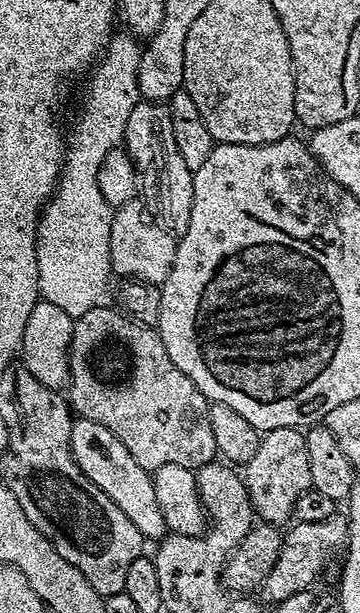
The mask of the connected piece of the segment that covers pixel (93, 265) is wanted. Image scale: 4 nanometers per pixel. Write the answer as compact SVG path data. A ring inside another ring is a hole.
M118 32L111 37L109 46L99 57L93 69L89 71L90 83L86 86L87 98L82 106L82 115L79 116L78 123L68 130L68 137L64 142L66 156L62 163L62 175L59 176L54 193L51 194L38 220L36 236L38 293L41 301L51 302L64 308L64 312L68 312L73 319L79 318L84 312L88 312L103 301L102 293L105 292L110 278L112 279L110 237L115 207L110 206L108 200L104 200L104 196L101 195L98 173L104 156L108 156L108 152L125 139L128 116L140 100L136 72L141 55L139 39L129 33Z

